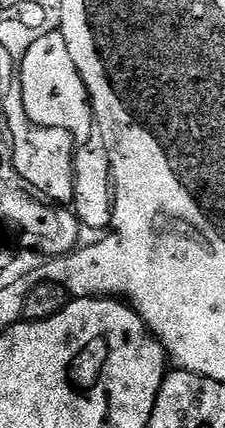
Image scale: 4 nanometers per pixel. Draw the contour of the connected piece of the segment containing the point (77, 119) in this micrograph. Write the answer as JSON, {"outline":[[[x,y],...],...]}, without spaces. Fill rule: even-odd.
{"outline":[[[57,32],[55,36],[43,38],[35,46],[29,56],[25,57],[25,102],[29,108],[23,110],[23,122],[21,126],[29,126],[31,130],[41,132],[41,122],[53,124],[55,128],[75,128],[79,132],[93,134],[95,130],[97,109],[89,98],[89,90],[77,84],[77,74],[73,64],[67,64],[69,54],[65,50],[65,34]],[[85,128],[85,130],[83,130]]]}

